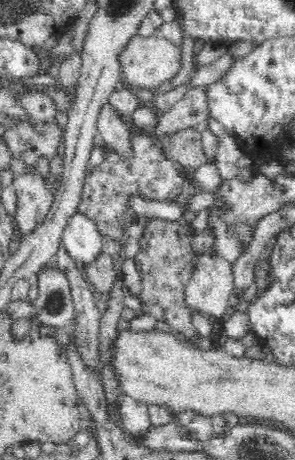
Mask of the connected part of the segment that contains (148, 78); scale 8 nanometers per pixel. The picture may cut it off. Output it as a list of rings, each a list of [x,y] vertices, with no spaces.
[[[137,33],[122,47],[118,53],[118,60],[126,85],[158,91],[166,88],[168,81],[181,69],[181,48],[160,34],[145,37]]]

